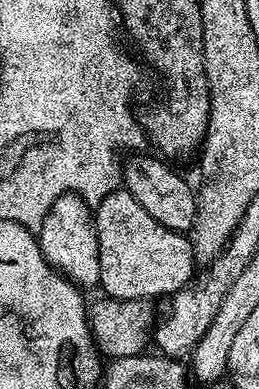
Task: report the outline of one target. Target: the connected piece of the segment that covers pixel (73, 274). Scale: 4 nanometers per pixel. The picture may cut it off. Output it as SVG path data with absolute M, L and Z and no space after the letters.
M66 193L56 199L45 215L43 228L38 230L37 240L48 265L58 269L68 281L80 287L98 286L101 259L93 209L79 194Z

